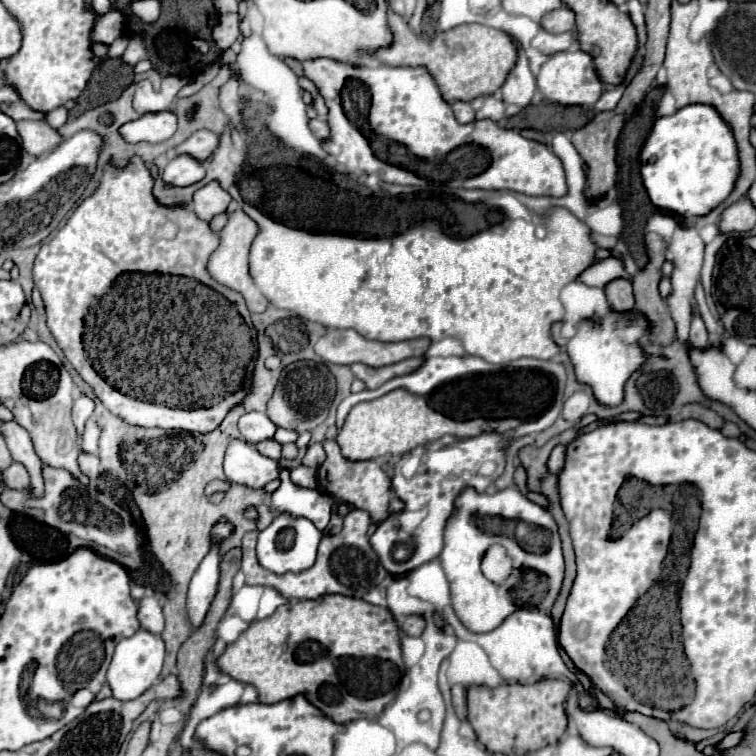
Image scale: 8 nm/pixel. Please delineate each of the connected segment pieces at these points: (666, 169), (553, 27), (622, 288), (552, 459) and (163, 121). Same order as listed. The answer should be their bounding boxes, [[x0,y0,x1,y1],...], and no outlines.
[[639,104,739,217],[541,6,575,32],[605,278,635,312],[547,445,566,475],[117,110,177,144]]

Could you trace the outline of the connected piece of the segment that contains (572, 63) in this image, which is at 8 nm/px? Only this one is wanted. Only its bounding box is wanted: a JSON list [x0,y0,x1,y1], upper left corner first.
[537,50,605,106]

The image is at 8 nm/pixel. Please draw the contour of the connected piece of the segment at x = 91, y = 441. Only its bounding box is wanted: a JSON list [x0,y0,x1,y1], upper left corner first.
[81,420,99,454]

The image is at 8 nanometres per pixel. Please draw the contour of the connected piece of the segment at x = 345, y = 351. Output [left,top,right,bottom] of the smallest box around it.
[315,330,429,368]

